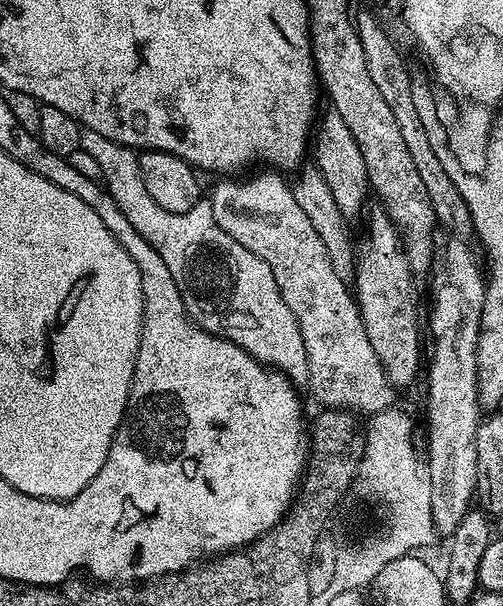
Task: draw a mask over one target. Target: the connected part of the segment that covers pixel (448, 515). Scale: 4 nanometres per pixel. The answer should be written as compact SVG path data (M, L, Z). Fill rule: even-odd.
M451 237L447 244L440 246L437 251L437 266L430 272L431 275L431 364L426 364L425 379L427 375L427 451L425 447L425 458L429 477L431 478L431 521L436 532L439 531L443 537L449 537L461 525L465 513L472 510L473 500L476 498L477 487L477 450L474 445L477 437L478 427L481 420L481 404L479 402L479 366L477 365L477 337L479 336L479 326L481 325L481 309L485 305L485 293L487 284L484 272L481 267L475 264L475 259L471 256L471 251L466 247L467 243L462 238Z

